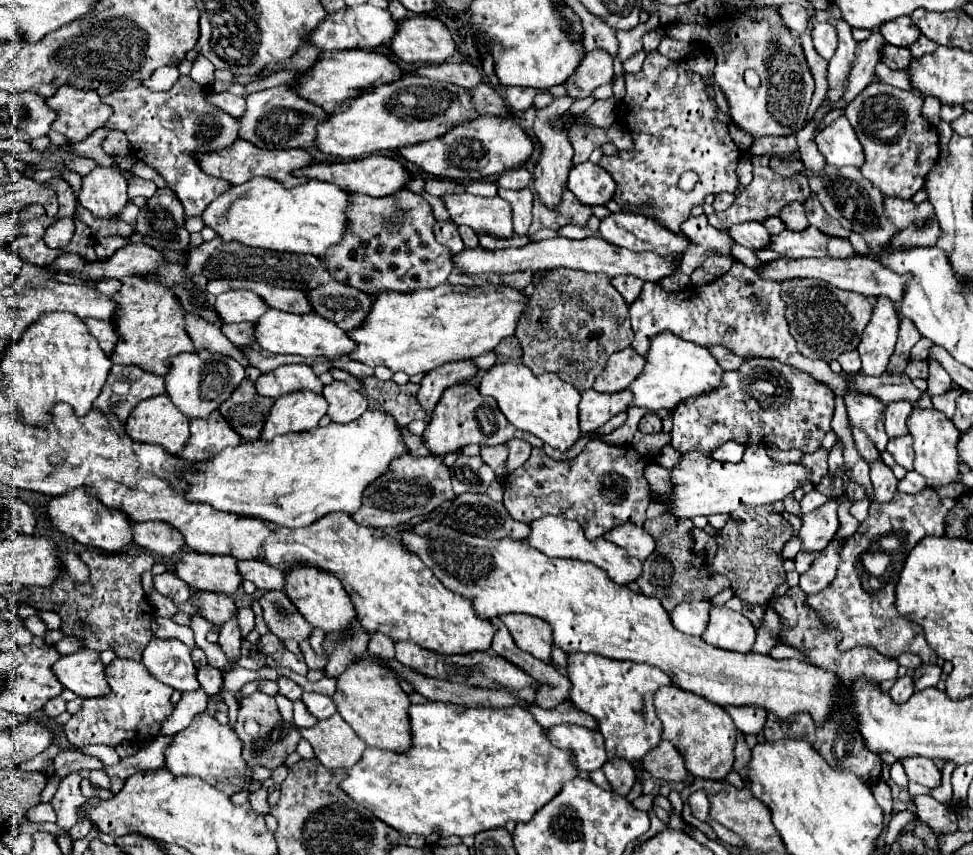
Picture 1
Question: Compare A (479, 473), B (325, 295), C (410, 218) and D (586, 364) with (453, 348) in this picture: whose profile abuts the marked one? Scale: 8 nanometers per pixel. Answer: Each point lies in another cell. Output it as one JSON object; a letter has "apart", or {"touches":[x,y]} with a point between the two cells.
{"A":"apart","B":{"touches":[365,318]},"C":{"touches":[410,290]},"D":{"touches":[520,316]}}

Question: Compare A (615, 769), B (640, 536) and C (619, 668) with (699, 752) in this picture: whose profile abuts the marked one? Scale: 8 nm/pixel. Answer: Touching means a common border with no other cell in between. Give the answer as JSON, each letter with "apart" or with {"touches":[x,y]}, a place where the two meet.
{"A":"apart","B":"apart","C":{"touches":[656,711]}}

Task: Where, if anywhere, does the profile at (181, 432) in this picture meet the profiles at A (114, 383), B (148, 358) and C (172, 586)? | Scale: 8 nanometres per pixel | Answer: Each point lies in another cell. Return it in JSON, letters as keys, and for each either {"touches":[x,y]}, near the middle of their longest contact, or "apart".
{"A":{"touches":[142,401]},"B":"apart","C":"apart"}

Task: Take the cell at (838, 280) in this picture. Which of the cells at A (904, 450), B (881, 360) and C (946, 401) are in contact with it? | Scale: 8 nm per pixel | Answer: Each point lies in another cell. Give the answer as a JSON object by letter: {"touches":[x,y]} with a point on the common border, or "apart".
{"A":"apart","B":{"touches":[888,298]},"C":"apart"}

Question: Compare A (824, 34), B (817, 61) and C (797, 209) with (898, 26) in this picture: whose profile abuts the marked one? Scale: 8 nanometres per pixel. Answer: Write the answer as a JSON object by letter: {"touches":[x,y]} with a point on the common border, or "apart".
{"A":"apart","B":"apart","C":"apart"}

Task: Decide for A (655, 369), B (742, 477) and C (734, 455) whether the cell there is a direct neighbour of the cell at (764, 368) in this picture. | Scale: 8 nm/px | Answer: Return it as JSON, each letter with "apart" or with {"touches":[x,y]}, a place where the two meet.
{"A":{"touches":[702,393]},"B":{"touches":[697,451]},"C":{"touches":[728,441]}}

